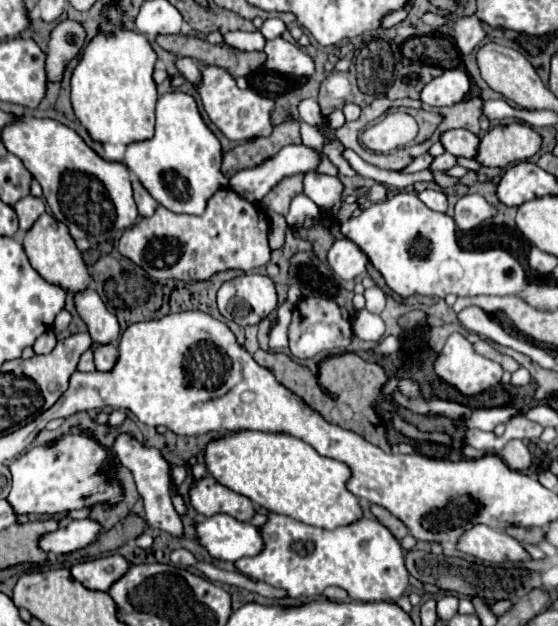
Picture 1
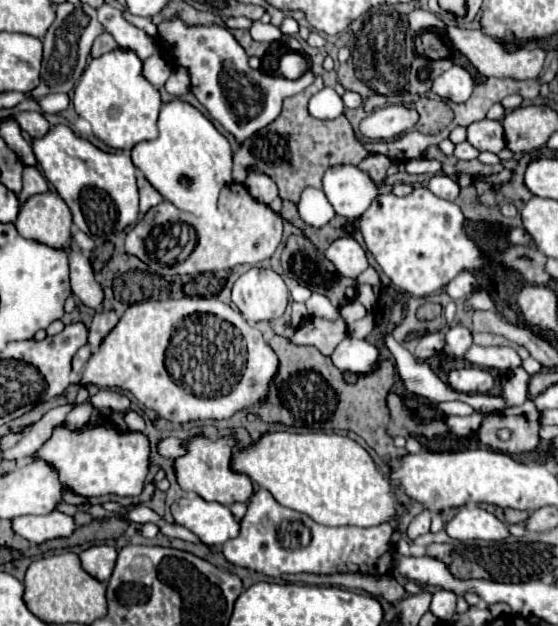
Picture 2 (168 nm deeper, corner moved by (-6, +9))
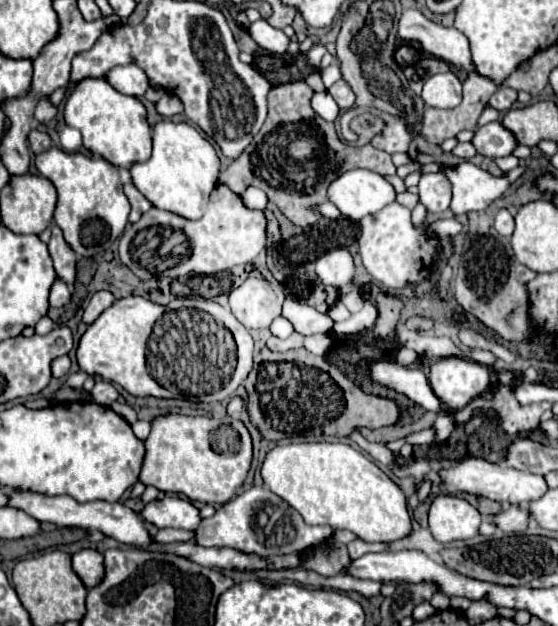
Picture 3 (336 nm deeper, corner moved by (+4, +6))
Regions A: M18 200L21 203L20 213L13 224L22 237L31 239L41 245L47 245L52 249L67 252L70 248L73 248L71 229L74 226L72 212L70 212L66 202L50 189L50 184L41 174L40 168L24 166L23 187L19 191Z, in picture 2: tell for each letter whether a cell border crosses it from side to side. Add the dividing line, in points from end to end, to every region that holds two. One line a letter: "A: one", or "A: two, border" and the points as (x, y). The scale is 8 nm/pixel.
A: two, border (50, 189), (44, 193), (35, 194), (21, 204)

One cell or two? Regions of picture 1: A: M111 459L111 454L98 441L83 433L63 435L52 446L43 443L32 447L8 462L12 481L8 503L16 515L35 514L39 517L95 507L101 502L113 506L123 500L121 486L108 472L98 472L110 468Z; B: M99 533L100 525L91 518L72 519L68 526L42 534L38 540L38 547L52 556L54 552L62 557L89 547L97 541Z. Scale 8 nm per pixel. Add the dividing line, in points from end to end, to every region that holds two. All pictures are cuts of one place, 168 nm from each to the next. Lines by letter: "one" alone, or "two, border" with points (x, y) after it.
A: one
B: one

